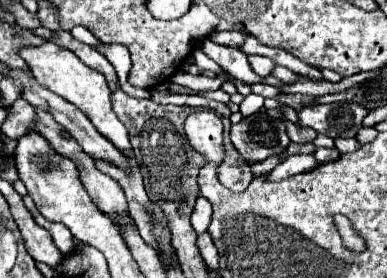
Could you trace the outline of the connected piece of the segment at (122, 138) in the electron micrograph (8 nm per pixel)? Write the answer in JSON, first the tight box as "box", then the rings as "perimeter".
{"box":[20,41,130,153],"perimeter":[[[48,41],[40,47],[24,47],[20,51],[22,59],[30,65],[32,69],[32,75],[36,77],[36,81],[54,91],[56,95],[64,97],[66,101],[74,103],[92,123],[94,127],[98,129],[100,135],[104,135],[114,147],[118,147],[122,153],[126,153],[130,149],[130,135],[128,135],[128,129],[126,125],[118,119],[118,115],[114,115],[114,109],[112,109],[112,103],[110,103],[110,87],[104,79],[104,75],[96,69],[90,69],[86,67],[72,51]]]}

